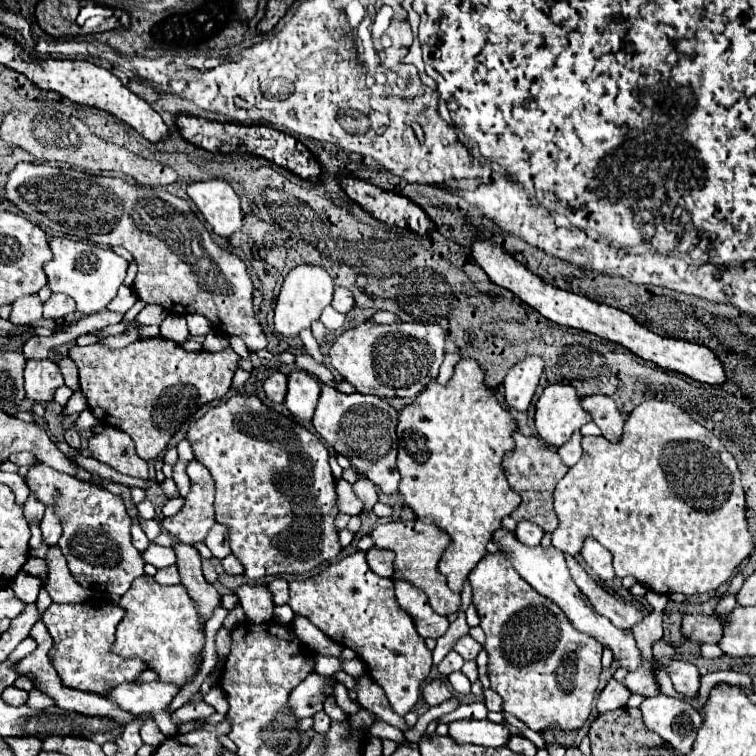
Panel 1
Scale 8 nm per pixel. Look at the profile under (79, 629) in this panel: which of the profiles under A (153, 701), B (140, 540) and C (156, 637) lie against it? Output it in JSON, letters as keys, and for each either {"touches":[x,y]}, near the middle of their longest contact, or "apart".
{"A":{"touches":[119,685]},"B":"apart","C":{"touches":[115,639]}}

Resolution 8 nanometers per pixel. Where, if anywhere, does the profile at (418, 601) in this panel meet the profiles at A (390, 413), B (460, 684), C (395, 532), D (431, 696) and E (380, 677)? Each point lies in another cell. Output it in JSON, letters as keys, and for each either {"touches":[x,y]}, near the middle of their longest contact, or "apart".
{"A":"apart","B":"apart","C":{"touches":[424,593]},"D":"apart","E":{"touches":[406,611]}}

